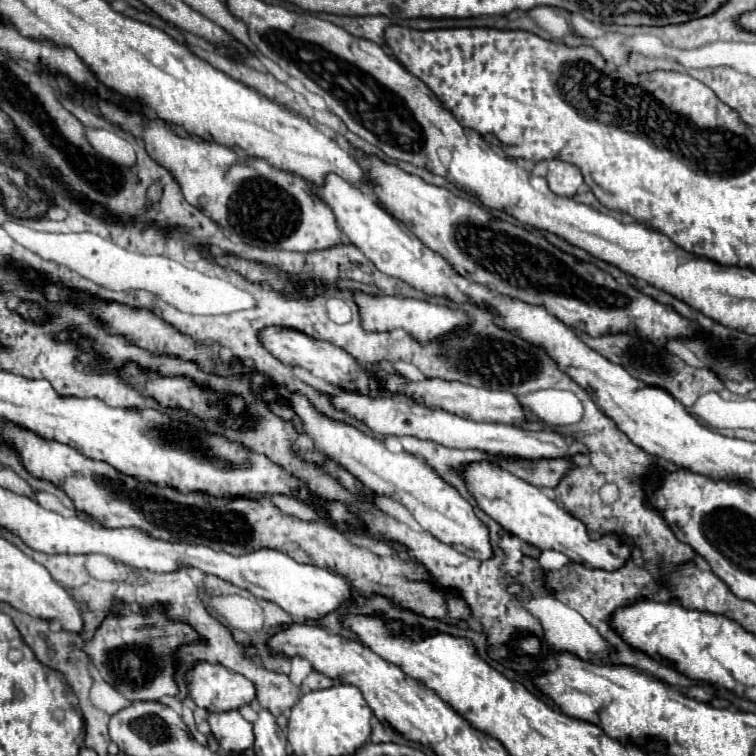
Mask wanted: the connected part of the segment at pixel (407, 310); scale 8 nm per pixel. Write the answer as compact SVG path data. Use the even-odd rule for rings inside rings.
M356 292L354 294L356 304L360 306L360 316L362 316L362 326L366 330L376 330L376 332L384 332L384 330L394 330L394 328L404 328L412 338L416 338L418 342L430 342L432 338L440 338L442 334L450 332L450 328L468 328L470 320L462 310L452 310L446 306L436 306L424 300L414 300L414 298L374 298L374 296L366 296Z

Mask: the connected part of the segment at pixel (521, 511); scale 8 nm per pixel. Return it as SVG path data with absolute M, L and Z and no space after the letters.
M478 460L470 464L462 464L458 472L462 474L466 488L474 496L478 508L482 508L490 518L494 518L506 532L526 540L528 544L540 550L546 548L558 550L574 562L602 570L616 570L630 556L630 544L622 544L620 538L614 534L590 538L586 526L580 520L572 518L550 494L510 474L494 460Z

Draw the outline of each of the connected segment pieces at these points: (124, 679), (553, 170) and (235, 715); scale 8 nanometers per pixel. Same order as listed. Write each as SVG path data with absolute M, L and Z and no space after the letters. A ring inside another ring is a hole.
M152 610L146 616L140 612L120 614L120 618L106 618L94 640L86 646L92 664L100 672L102 680L120 690L132 700L158 700L158 696L174 696L178 692L174 684L174 650L198 634L180 622L170 622L160 610Z
M548 160L546 180L554 194L566 196L566 198L572 198L576 194L578 186L584 182L584 178L576 166L560 162L560 160Z
M238 710L228 712L210 712L208 724L212 730L212 736L216 738L218 746L224 752L242 754L254 744L252 724L246 722Z

